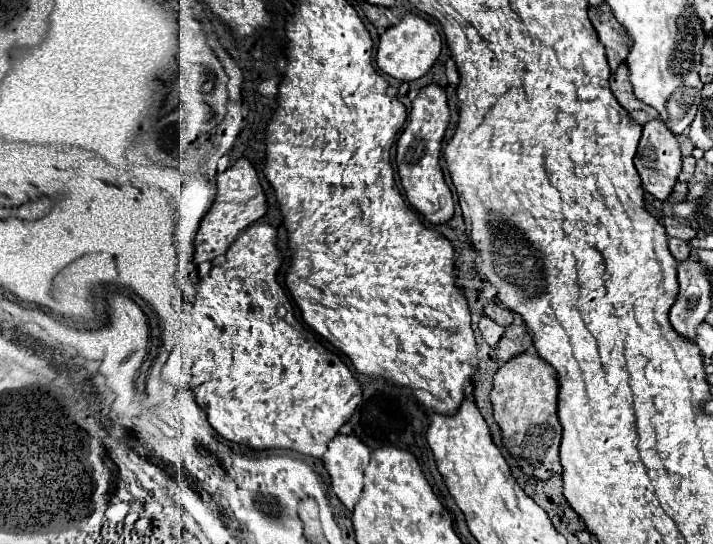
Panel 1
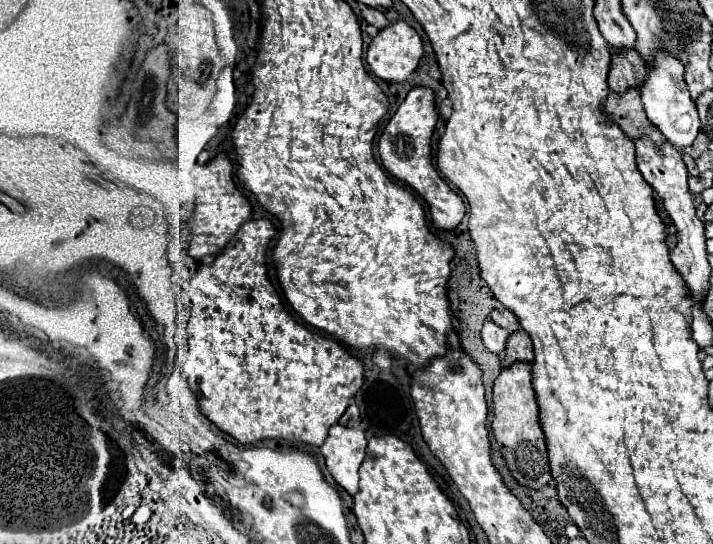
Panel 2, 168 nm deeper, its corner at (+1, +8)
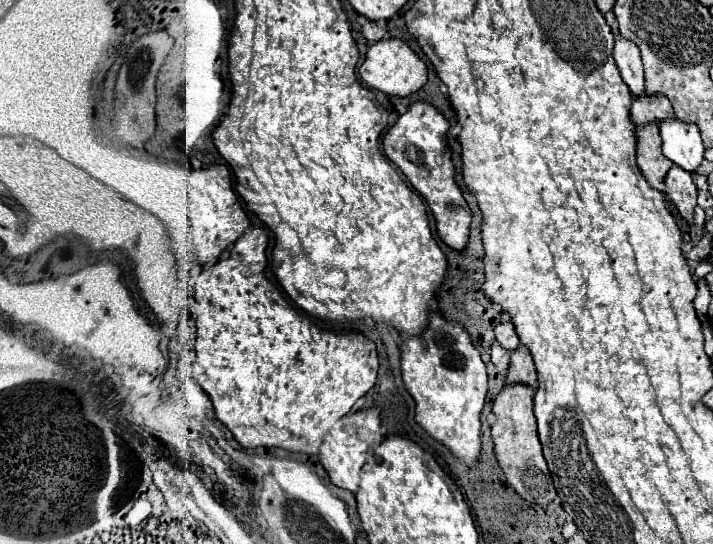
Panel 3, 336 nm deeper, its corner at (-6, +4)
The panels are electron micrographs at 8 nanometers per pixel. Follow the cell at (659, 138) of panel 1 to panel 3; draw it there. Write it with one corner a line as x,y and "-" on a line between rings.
673,165
669,169
669,173
665,175
663,183
667,189
667,197
671,199
671,203
679,211
679,215
689,225
693,225
693,211
697,207
697,189
691,179
691,173
683,171
679,165

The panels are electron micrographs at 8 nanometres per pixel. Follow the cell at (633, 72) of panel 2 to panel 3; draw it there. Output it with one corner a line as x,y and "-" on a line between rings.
641,95
633,97
631,121
635,125
659,123
661,119
673,115
673,107
665,95

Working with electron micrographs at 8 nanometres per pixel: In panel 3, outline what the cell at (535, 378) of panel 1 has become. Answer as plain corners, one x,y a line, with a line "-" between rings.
507,383
493,401
495,421
491,425
491,437
495,443
495,457
509,481
509,485
527,501
547,507
555,499
555,487
547,461
541,451
541,441
537,433
537,421
533,415
533,395
535,391
525,383

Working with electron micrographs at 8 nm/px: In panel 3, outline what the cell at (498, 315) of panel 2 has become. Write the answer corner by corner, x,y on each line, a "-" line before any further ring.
511,321
499,323
499,325
495,327
495,337
497,337
497,341
499,341
505,349
509,349
509,351
513,351
513,349
519,347
519,337
517,337
517,331
515,331
515,327
513,327

